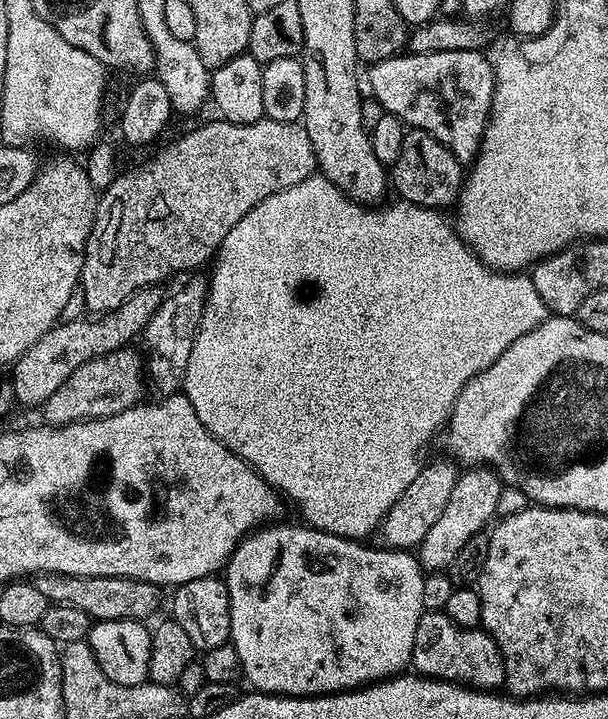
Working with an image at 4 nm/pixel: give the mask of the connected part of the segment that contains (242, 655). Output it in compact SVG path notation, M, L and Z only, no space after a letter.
M300 522L280 523L261 526L255 532L249 532L234 550L234 554L228 557L226 571L222 576L224 583L228 585L230 598L230 626L232 627L230 643L234 646L234 650L238 650L238 658L242 662L244 671L243 679L249 680L255 691L267 692L274 696L331 696L333 692L347 692L363 688L366 684L375 684L377 680L387 680L390 676L401 675L411 665L414 630L418 630L418 618L426 611L422 606L422 582L426 573L420 567L419 559L408 550L383 546L367 548L367 543L348 540L345 536L335 536Z

